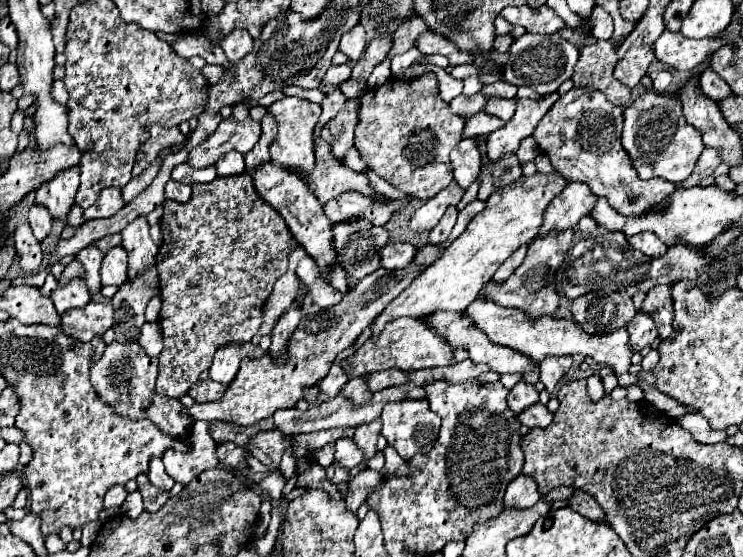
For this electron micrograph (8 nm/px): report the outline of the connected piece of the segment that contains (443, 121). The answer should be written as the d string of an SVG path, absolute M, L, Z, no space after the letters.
M433 72L417 80L391 80L361 96L361 122L355 128L355 148L373 172L417 200L429 200L453 180L449 152L461 142L465 118L453 114L441 100Z

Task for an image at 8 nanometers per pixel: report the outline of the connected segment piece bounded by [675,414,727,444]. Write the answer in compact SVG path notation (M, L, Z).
M685 414L683 418L675 420L677 424L681 424L685 430L689 430L693 434L693 438L701 444L713 444L713 442L725 442L727 434L725 432L717 432L709 426L709 422L705 420L705 416L699 414Z

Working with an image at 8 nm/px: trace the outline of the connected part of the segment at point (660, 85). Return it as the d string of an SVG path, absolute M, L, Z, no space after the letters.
M653 70L653 72L649 72L649 78L653 80L653 90L655 92L667 92L673 76L671 76L669 70Z

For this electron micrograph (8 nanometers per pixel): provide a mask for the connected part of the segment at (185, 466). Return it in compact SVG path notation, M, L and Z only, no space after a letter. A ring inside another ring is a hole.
M195 421L191 429L191 448L187 452L177 452L177 450L167 450L163 454L163 464L167 474L181 484L189 484L197 474L215 468L219 464L217 460L217 444L209 434L206 421Z

